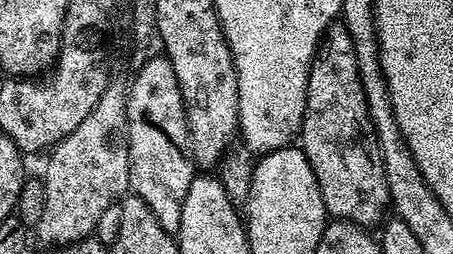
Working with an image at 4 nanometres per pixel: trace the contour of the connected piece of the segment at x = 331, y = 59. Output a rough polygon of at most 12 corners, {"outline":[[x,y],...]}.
{"outline":[[332,22],[308,69],[298,146],[333,219],[392,197],[352,37]]}

